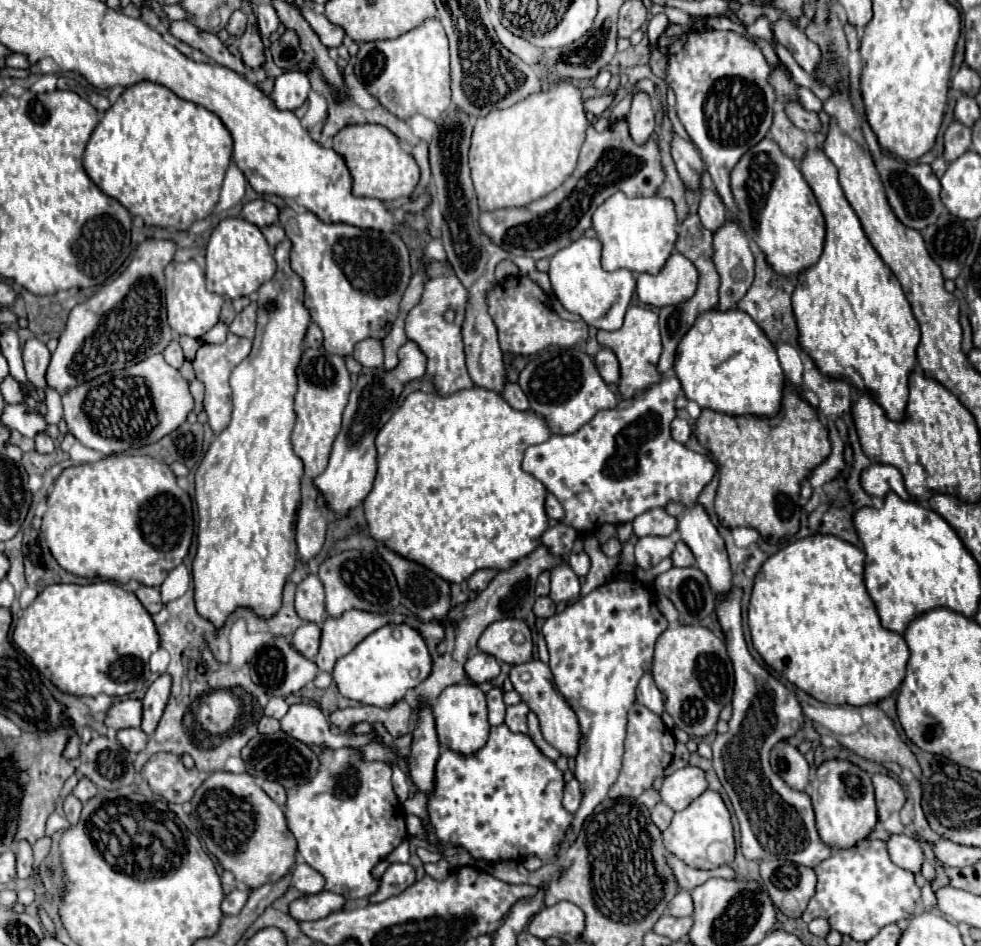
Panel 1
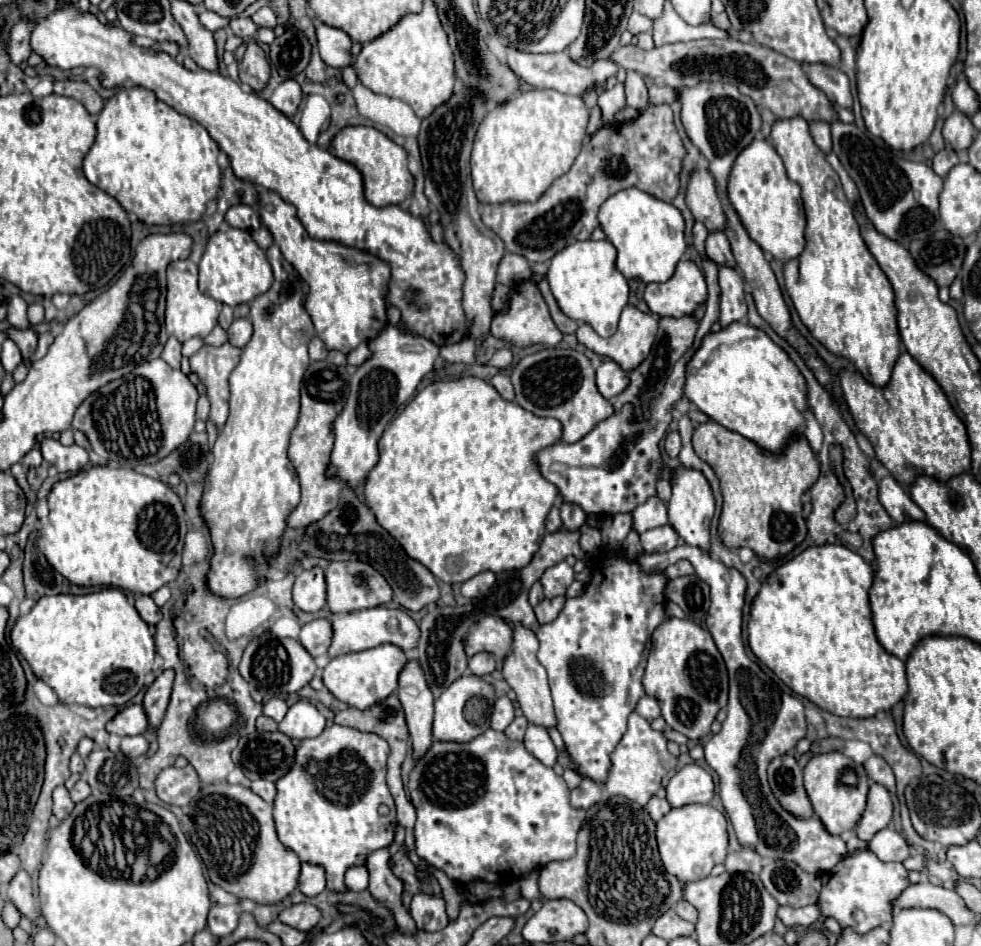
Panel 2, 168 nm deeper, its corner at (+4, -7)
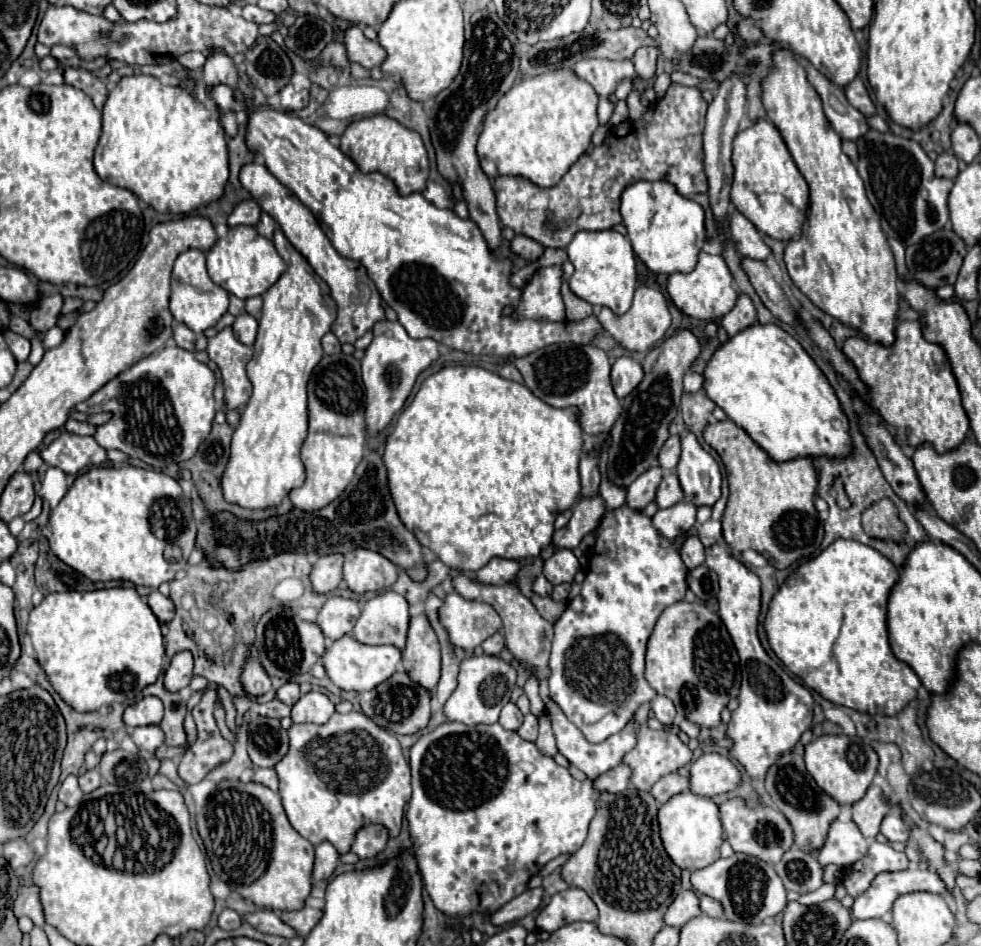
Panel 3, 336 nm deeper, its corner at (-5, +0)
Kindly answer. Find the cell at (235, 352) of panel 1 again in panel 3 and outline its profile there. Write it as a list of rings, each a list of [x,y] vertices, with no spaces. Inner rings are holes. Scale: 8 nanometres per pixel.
[[[224,327],[216,337],[208,339],[206,353],[222,373],[226,407],[240,409],[250,399],[250,381],[244,367],[252,357],[252,347],[240,343],[232,327]]]

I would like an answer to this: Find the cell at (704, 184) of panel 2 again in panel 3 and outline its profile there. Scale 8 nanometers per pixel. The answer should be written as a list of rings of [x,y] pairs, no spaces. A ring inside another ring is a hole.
[[[734,209],[730,213],[730,239],[734,243],[734,249],[744,255],[744,257],[752,257],[752,259],[766,259],[770,255],[768,245],[760,239],[760,233],[754,229],[754,225],[742,217],[742,213],[738,213],[738,209]]]

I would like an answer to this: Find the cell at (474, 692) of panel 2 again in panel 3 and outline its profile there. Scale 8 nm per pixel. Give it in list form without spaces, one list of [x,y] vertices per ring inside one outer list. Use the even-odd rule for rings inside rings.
[[[480,651],[472,659],[464,659],[460,665],[458,687],[444,703],[444,715],[448,721],[458,721],[464,725],[492,725],[498,721],[498,715],[516,687],[516,669],[504,663],[500,657],[490,657]]]

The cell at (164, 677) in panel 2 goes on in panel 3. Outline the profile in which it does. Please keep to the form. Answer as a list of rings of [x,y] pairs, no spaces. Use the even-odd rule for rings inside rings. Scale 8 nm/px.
[[[182,651],[182,653],[176,653],[170,667],[166,669],[166,675],[164,675],[164,687],[172,693],[184,689],[190,685],[190,679],[192,679],[192,655],[188,651]]]

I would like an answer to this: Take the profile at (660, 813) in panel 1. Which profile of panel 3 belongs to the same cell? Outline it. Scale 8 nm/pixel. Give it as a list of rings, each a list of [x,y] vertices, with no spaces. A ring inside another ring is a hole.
[[[670,773],[666,777],[662,777],[654,787],[652,787],[652,797],[658,801],[658,803],[666,803],[670,797],[682,793],[688,789],[688,779],[680,777],[678,773]]]

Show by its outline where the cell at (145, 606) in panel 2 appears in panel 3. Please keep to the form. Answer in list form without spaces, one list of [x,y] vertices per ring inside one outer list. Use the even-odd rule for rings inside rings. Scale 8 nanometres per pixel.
[[[152,591],[148,595],[148,605],[154,611],[154,615],[158,617],[158,621],[162,621],[162,623],[166,623],[174,617],[174,603],[168,597],[164,597],[160,591]]]

